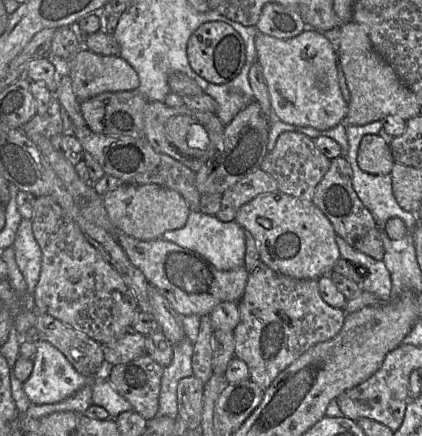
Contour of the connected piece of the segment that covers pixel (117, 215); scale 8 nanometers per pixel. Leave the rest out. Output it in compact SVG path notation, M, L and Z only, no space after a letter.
M123 184L103 195L102 199L118 231L142 241L159 239L166 231L182 229L191 212L181 194L157 184Z

